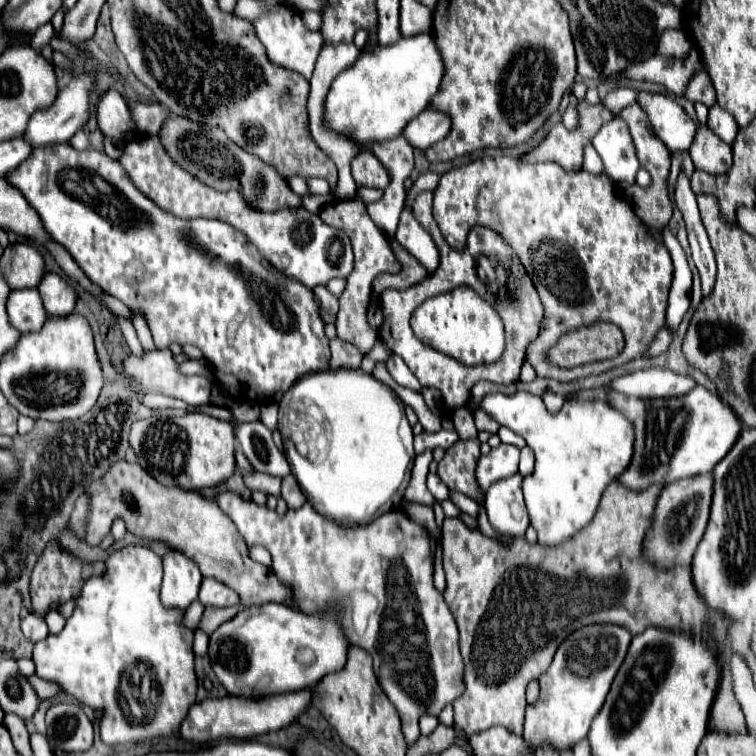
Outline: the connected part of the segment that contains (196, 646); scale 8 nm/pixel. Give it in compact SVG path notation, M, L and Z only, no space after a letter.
M199 629L196 630L193 641L193 651L197 656L203 656L208 651L209 636Z

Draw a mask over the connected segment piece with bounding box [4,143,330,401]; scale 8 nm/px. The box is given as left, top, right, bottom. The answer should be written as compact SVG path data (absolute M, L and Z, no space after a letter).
M68 143L46 145L46 147L34 149L32 155L20 167L6 173L4 179L8 181L8 185L12 185L14 189L18 189L24 195L24 199L28 201L30 207L36 209L48 235L72 255L72 259L78 263L78 267L86 273L86 277L94 285L98 285L104 293L120 299L132 313L140 313L146 319L148 329L150 329L158 349L166 349L170 343L178 343L178 345L190 343L190 345L198 347L202 351L204 359L214 367L216 381L220 383L220 387L228 389L230 395L232 395L232 389L238 389L242 393L242 397L248 401L272 399L272 397L286 393L302 375L328 369L330 347L328 347L328 337L324 335L324 323L322 323L322 317L318 311L318 301L316 301L314 293L300 287L300 283L294 283L294 279L286 279L286 275L278 275L278 271L272 271L272 267L262 259L262 255L258 255L258 251L254 251L254 245L246 239L246 235L242 235L238 229L230 227L228 223L214 221L214 219L174 217L174 215L162 211L142 191L138 191L118 161L112 161L106 153L100 153L96 149L76 151Z

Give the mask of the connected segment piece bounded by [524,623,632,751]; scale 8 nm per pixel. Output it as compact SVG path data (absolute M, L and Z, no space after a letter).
M608 623L586 625L564 639L554 655L552 665L540 679L540 697L536 705L526 709L524 739L530 741L534 749L542 743L550 743L562 751L586 739L590 723L602 709L614 675L626 657L630 639L632 635L628 629Z

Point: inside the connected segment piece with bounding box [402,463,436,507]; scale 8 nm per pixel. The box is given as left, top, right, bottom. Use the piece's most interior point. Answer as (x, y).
(416, 492)

